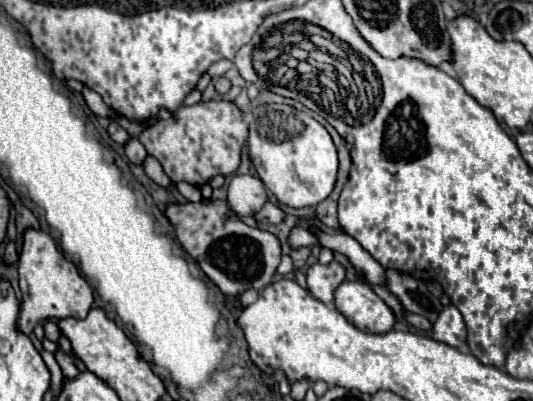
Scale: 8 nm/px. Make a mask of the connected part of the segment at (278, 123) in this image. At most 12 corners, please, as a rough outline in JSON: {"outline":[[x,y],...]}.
{"outline":[[286,104],[252,110],[250,160],[280,204],[326,200],[338,156]]}

